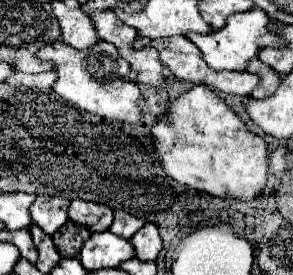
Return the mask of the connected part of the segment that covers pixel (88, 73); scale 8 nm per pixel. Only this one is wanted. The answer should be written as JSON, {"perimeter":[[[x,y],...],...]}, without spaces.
{"perimeter":[[[57,40],[55,44],[47,44],[47,46],[39,48],[39,52],[35,56],[55,64],[57,80],[53,84],[53,90],[61,98],[77,104],[79,108],[83,108],[91,114],[99,114],[103,118],[119,120],[125,124],[135,124],[141,120],[141,110],[137,106],[141,92],[135,82],[129,82],[123,78],[125,72],[129,70],[129,64],[119,56],[119,52],[113,44],[97,42],[95,46],[91,46],[87,50],[77,50],[61,40]]]}

